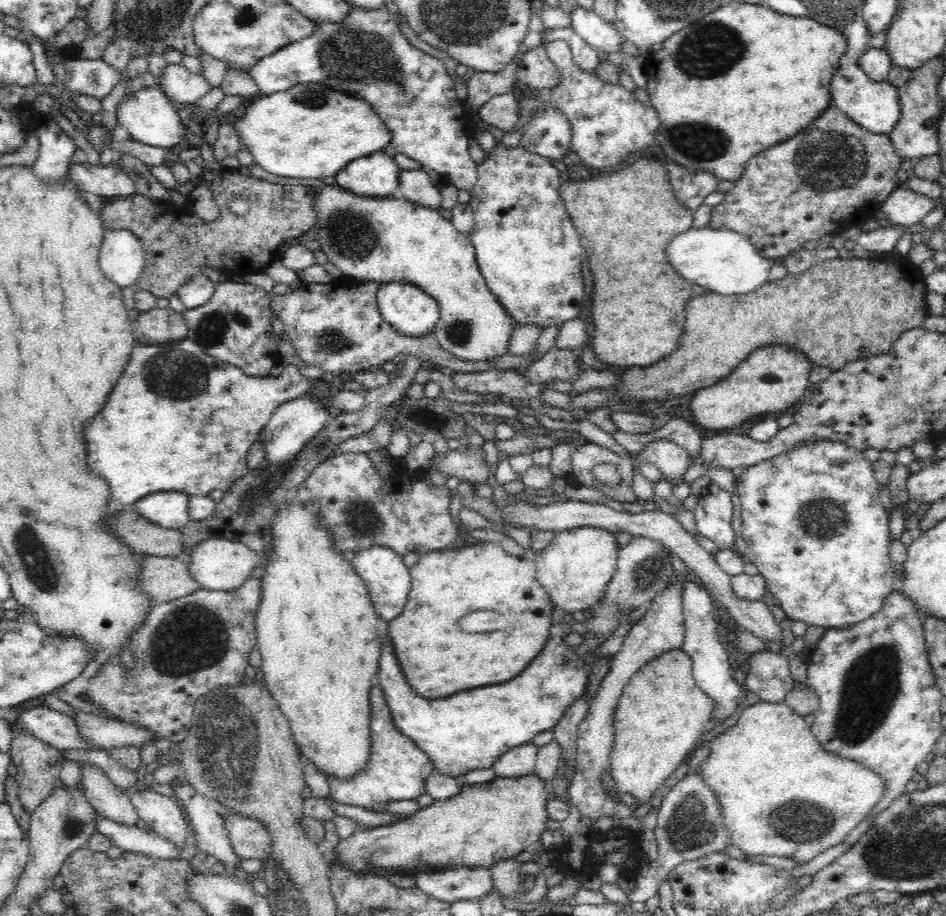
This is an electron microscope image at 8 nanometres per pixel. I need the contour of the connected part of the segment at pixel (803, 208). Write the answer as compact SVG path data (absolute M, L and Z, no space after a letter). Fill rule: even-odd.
M830 106L818 120L808 124L794 138L750 157L735 186L725 192L720 204L712 207L707 226L738 232L754 245L760 255L776 261L796 248L803 248L810 240L818 241L826 234L837 236L875 219L884 200L899 186L896 172L900 168L901 158L894 151L889 135L867 131L840 109Z

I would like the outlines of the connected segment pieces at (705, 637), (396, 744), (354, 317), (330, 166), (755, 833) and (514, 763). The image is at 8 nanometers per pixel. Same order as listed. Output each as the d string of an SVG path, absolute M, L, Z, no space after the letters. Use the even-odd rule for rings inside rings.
M692 581L684 582L682 586L682 606L684 617L684 638L680 648L692 661L692 672L695 683L713 700L713 711L709 718L708 728L728 720L738 710L738 698L741 688L732 677L733 670L728 662L728 655L718 639L718 622L716 612L712 606L712 594L702 585Z
M380 686L370 690L370 758L356 777L340 780L327 777L330 795L336 803L380 811L392 800L415 800L426 793L425 781L435 772L428 755L394 725Z
M334 280L331 283L303 283L294 292L274 295L270 309L282 325L285 335L305 365L320 368L323 373L356 373L389 361L416 357L432 361L440 367L462 373L485 372L493 369L526 370L535 361L534 352L528 355L504 354L490 363L459 360L442 349L433 333L422 337L404 337L397 334L379 314L377 293L379 283L359 280Z
M320 83L296 84L284 91L253 99L238 122L229 122L236 127L244 149L251 152L253 159L266 172L286 178L328 178L336 176L350 161L358 160L360 156L370 156L372 152L383 152L382 148L390 144L390 129L366 100L359 100L346 91L339 92Z
M760 700L758 703L746 707L734 726L710 740L710 747L710 756L707 756L698 769L702 768L701 774L704 774L704 783L708 784L717 796L718 803L722 808L722 821L726 826L726 831L730 831L731 843L749 856L777 856L791 858L799 864L808 863L826 849L843 843L852 829L869 816L873 807L886 793L886 784L882 777L878 777L872 770L852 761L852 759L844 759L826 751L810 732L810 725L804 721L804 717L783 703L772 704Z
M532 742L508 750L498 756L491 768L498 778L518 778L534 775L538 747Z

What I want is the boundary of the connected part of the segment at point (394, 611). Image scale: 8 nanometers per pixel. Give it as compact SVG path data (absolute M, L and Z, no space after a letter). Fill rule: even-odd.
M370 546L370 548L356 553L351 560L351 565L354 568L354 572L358 573L358 577L362 579L368 589L374 610L383 625L396 618L404 610L412 581L409 568L404 565L402 556L391 548Z

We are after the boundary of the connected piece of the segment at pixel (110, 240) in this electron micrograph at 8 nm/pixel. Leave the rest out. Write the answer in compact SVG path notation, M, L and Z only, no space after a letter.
M105 229L98 262L108 281L122 289L135 287L145 265L140 240L129 230Z

